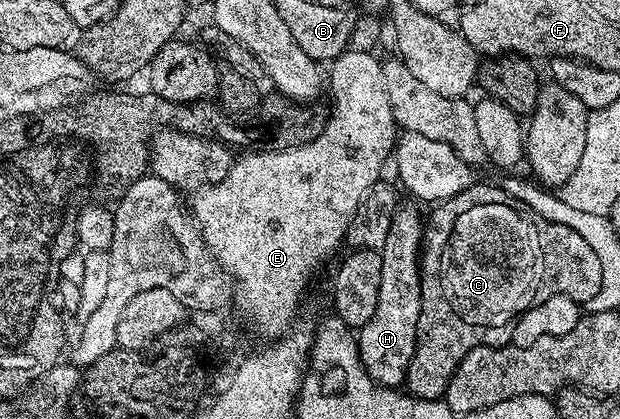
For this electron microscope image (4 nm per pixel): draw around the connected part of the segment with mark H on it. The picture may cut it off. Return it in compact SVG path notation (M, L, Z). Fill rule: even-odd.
M403 202L395 211L392 219L392 229L380 248L382 264L380 265L380 297L376 297L376 313L368 317L368 321L357 328L356 338L358 352L364 369L374 378L379 387L401 388L406 381L406 370L412 361L413 350L416 349L417 322L421 311L421 269L419 254L423 238L424 215L413 207L413 202Z

